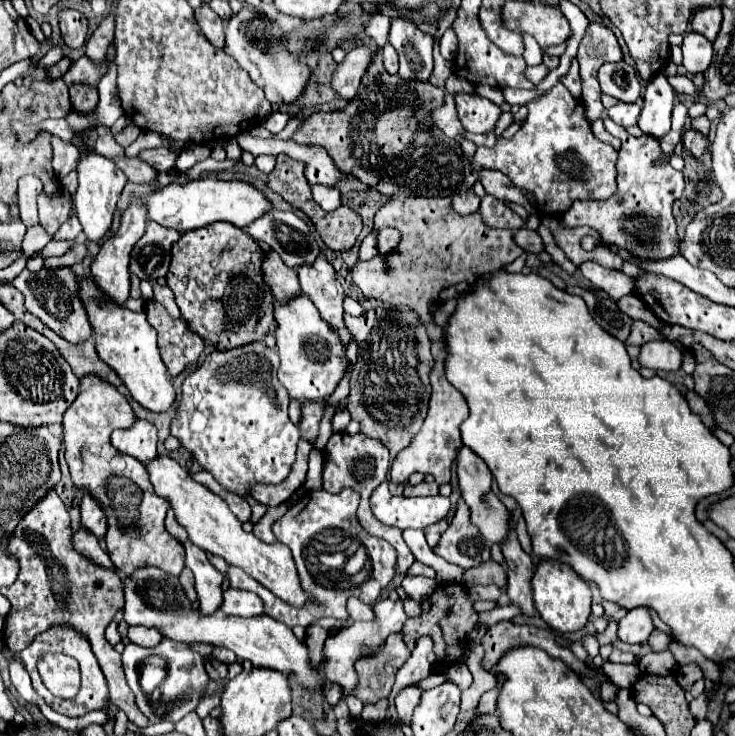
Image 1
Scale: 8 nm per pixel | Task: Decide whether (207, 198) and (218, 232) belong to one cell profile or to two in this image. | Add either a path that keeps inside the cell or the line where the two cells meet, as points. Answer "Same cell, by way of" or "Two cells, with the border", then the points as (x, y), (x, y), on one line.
Two cells, with the border (182, 236), (189, 231), (193, 231), (193, 229), (197, 230), (219, 221), (227, 222), (242, 229)

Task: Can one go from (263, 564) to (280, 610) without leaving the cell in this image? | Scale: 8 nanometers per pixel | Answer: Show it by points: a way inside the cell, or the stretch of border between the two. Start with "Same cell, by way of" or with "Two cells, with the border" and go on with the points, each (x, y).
Two cells, with the border (236, 566), (243, 569), (247, 575), (259, 581), (263, 587), (266, 587), (271, 593), (274, 593), (287, 603), (301, 606), (307, 602)

